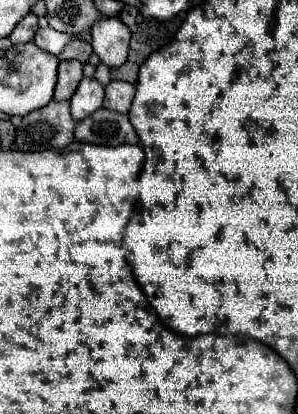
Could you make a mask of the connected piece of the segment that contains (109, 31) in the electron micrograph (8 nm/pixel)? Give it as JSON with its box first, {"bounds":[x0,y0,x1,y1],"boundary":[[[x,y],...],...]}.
{"bounds":[91,18,131,68],"boundary":[[[101,18],[91,28],[91,46],[101,62],[109,68],[127,60],[131,32],[119,18]]]}

